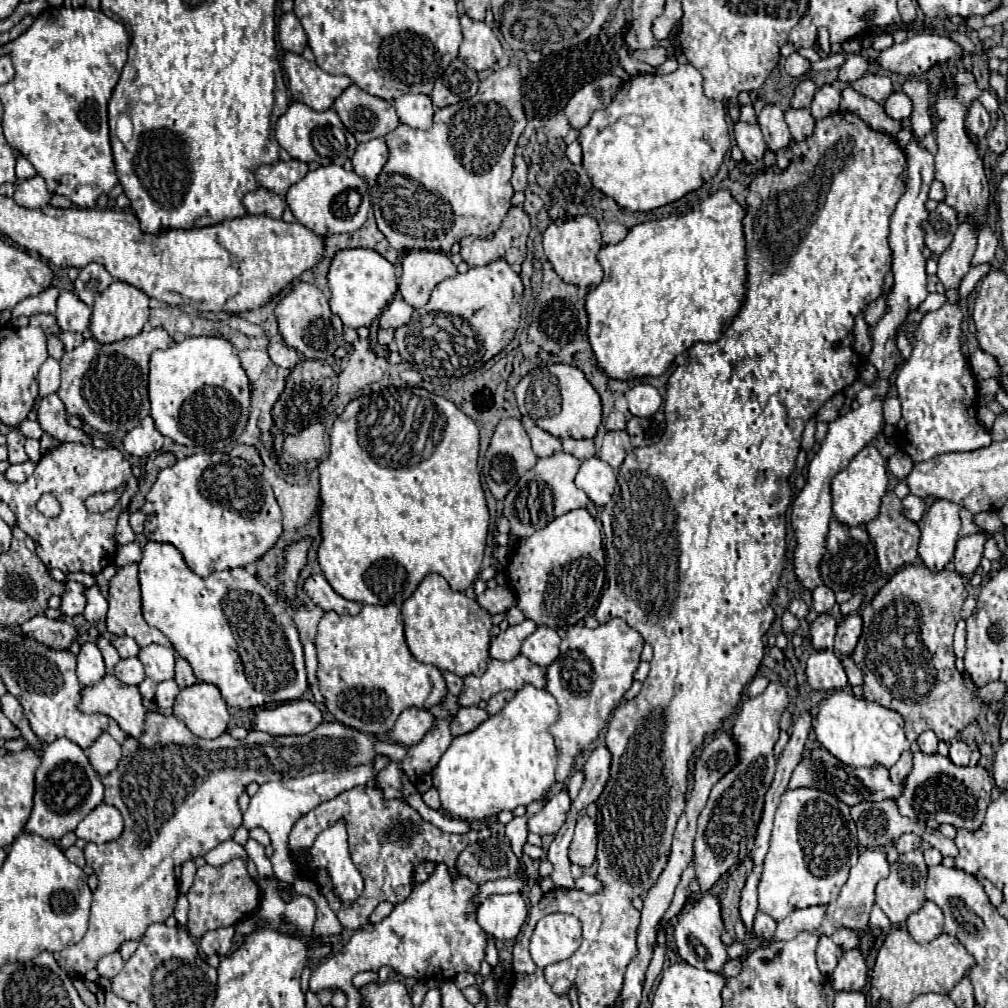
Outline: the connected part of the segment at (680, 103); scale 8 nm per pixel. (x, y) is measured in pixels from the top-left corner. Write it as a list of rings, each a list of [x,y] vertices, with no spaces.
[[[687,63],[687,65],[679,65],[679,69],[673,71],[673,73],[669,73],[669,75],[659,75],[659,73],[635,75],[629,81],[625,81],[625,85],[621,87],[621,91],[613,99],[613,103],[609,107],[601,109],[601,111],[595,111],[593,117],[591,117],[591,121],[587,123],[587,127],[581,129],[579,143],[583,147],[583,167],[587,169],[587,173],[591,177],[591,183],[601,193],[605,193],[607,197],[613,197],[621,207],[625,207],[629,211],[653,211],[657,207],[663,207],[667,203],[673,203],[673,201],[685,197],[687,193],[699,189],[705,181],[709,181],[717,173],[717,169],[723,163],[723,157],[725,157],[725,153],[729,149],[729,129],[727,129],[727,121],[725,121],[725,107],[723,107],[723,103],[705,97],[701,73],[693,65]]]

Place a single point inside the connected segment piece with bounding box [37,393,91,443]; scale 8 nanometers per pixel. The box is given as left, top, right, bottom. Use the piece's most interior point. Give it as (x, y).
(51, 414)

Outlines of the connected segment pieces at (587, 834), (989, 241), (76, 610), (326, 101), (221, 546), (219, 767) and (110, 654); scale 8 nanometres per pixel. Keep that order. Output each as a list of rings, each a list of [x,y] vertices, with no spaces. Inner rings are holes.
[[[581,815],[577,819],[575,837],[569,847],[569,859],[575,865],[589,867],[595,861],[595,849],[597,849],[597,827],[595,821],[587,815]]]
[[[983,227],[979,231],[979,245],[977,251],[973,255],[973,265],[981,265],[981,263],[989,263],[995,257],[995,247],[997,247],[997,237],[991,229]]]
[[[67,581],[67,589],[65,593],[61,595],[63,603],[61,603],[61,611],[65,617],[73,617],[73,615],[79,615],[87,603],[85,599],[85,585],[83,583],[77,583],[77,581]]]
[[[285,53],[283,67],[289,77],[289,91],[293,99],[309,105],[315,111],[327,111],[351,85],[349,77],[325,73],[317,67],[317,63],[295,53]]]
[[[201,453],[191,455],[177,461],[171,467],[159,471],[155,485],[149,489],[145,497],[145,505],[141,507],[145,515],[145,531],[143,535],[149,541],[171,543],[175,545],[189,569],[199,577],[207,577],[215,571],[245,567],[261,559],[275,543],[279,541],[281,529],[281,509],[275,501],[271,487],[265,483],[261,473],[241,457],[233,457],[229,453]]]
[[[147,713],[145,733],[135,739],[127,737],[123,747],[123,759],[119,767],[101,777],[105,785],[105,803],[121,811],[125,819],[125,831],[121,839],[113,843],[87,843],[83,849],[87,865],[93,867],[99,885],[93,891],[89,929],[85,937],[73,947],[65,947],[59,953],[59,965],[67,973],[85,975],[89,969],[95,969],[97,961],[103,955],[117,951],[125,941],[141,939],[145,929],[151,923],[161,923],[173,915],[173,907],[179,895],[175,883],[175,865],[181,865],[187,859],[201,857],[217,847],[221,841],[233,839],[235,829],[241,825],[241,811],[237,805],[239,795],[253,781],[259,785],[267,781],[279,781],[289,777],[303,777],[319,771],[343,771],[343,767],[357,767],[359,763],[371,763],[375,759],[375,735],[361,733],[339,721],[325,721],[307,735],[287,735],[273,737],[263,731],[251,729],[245,739],[233,739],[229,733],[219,735],[217,739],[199,739],[193,735],[187,725],[175,715]]]
[[[99,637],[97,647],[99,647],[99,649],[101,649],[101,653],[103,653],[107,673],[113,673],[115,665],[121,661],[119,653],[117,653],[117,651],[115,651],[115,647],[113,647],[113,645],[111,645],[107,639],[103,639],[103,637]]]

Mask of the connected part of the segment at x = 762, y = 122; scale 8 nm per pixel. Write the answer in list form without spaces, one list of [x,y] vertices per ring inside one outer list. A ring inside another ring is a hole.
[[[777,105],[763,107],[763,111],[759,113],[759,127],[763,131],[769,151],[777,153],[779,149],[791,145],[791,133],[783,119],[783,111]]]

